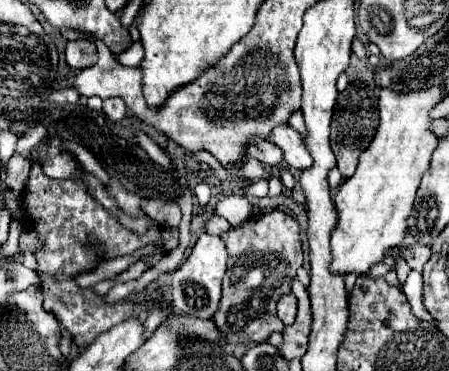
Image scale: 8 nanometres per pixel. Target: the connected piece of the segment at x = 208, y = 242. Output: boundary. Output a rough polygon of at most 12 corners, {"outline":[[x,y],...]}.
{"outline":[[202,234],[172,276],[172,312],[212,318],[228,252]]}

